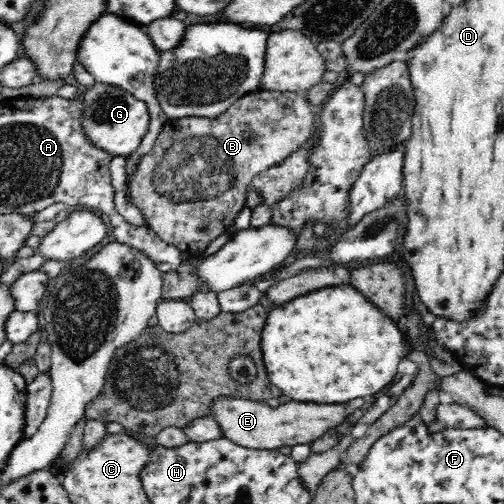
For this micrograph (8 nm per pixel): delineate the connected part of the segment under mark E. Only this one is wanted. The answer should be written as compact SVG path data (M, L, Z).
M218 396L208 406L212 417L222 437L236 443L238 446L250 449L275 449L280 446L296 446L296 444L307 444L310 440L324 434L328 428L338 426L348 416L346 408L340 404L306 404L306 402L282 401L277 407L270 407L261 401L252 399L234 398L230 396Z

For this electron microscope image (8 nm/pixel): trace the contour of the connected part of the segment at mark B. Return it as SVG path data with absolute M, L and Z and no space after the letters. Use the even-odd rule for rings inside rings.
M257 90L235 100L229 108L214 119L186 117L167 120L152 150L138 162L132 181L127 182L126 201L139 207L146 226L163 242L172 244L188 256L204 252L210 240L222 232L233 230L235 215L246 207L252 178L308 144L318 130L315 127L317 114L304 93Z

